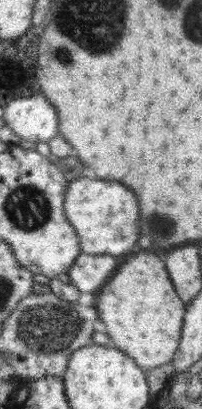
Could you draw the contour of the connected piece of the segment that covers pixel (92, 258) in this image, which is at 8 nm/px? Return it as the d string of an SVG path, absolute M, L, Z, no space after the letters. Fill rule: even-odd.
M81 252L66 274L80 292L96 295L115 269L116 261L112 255Z

